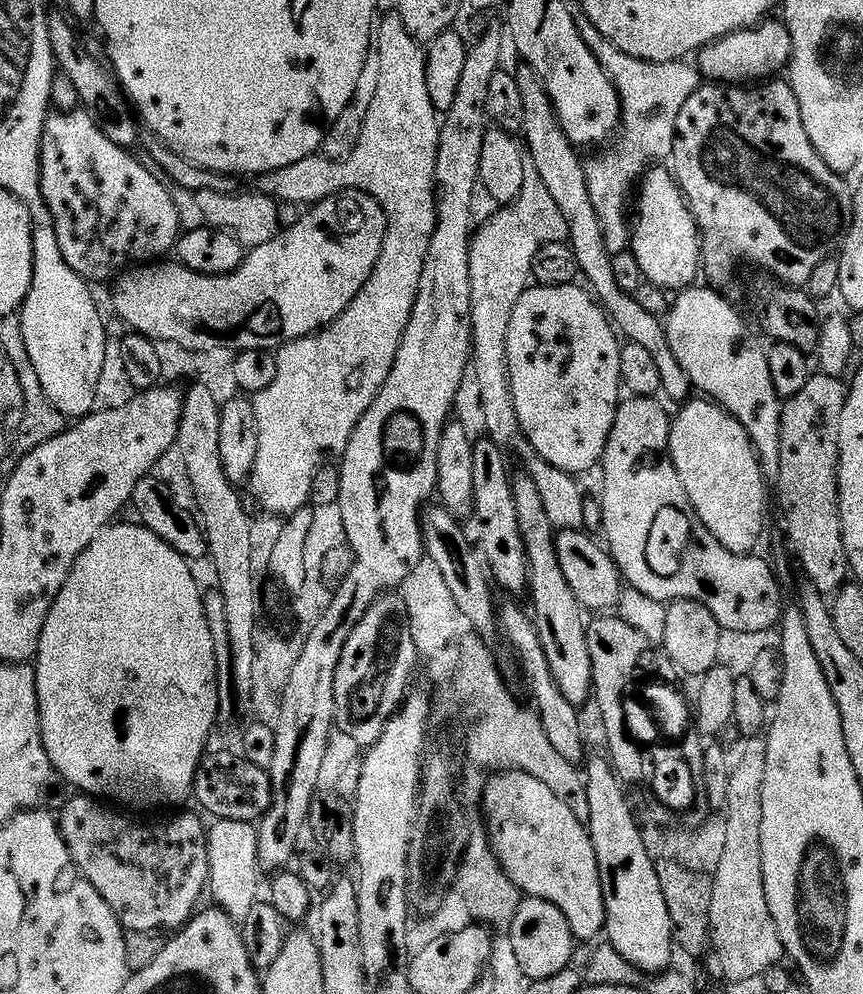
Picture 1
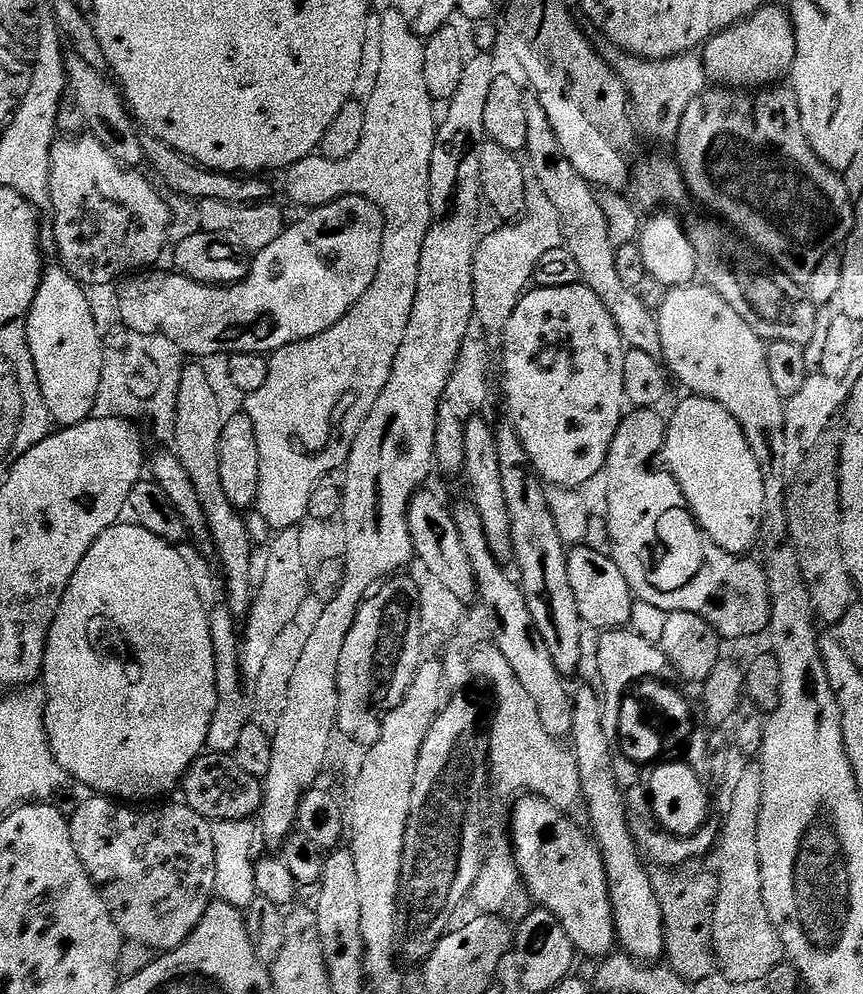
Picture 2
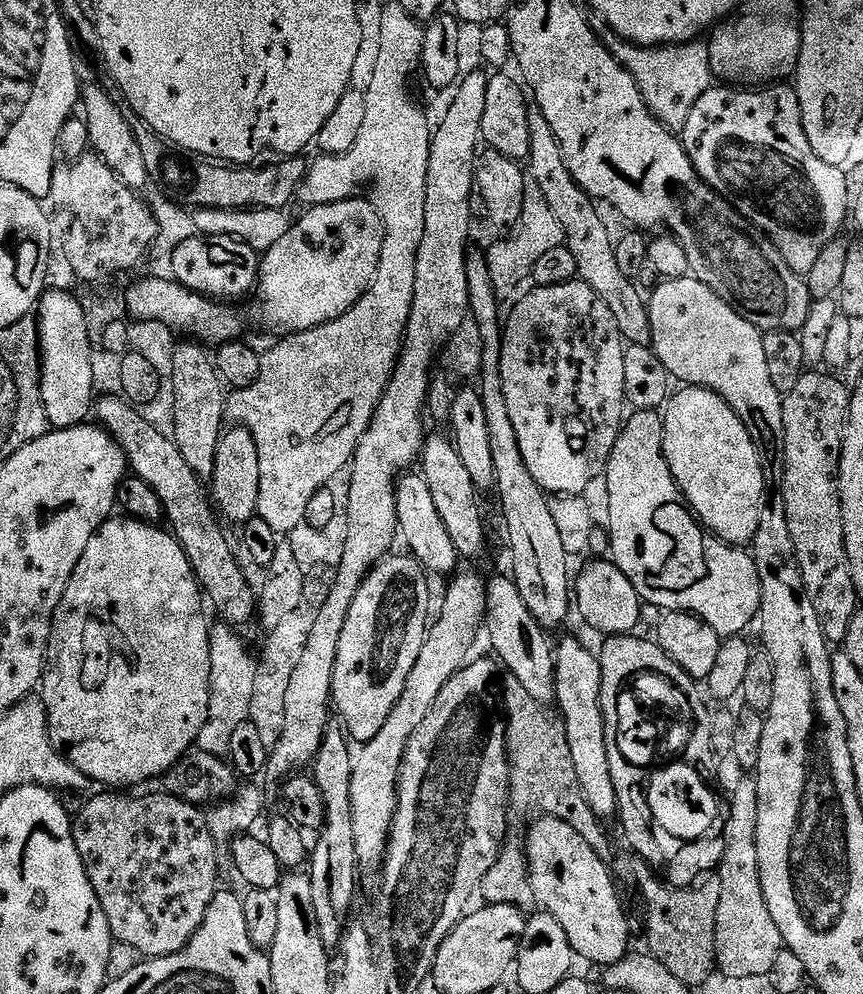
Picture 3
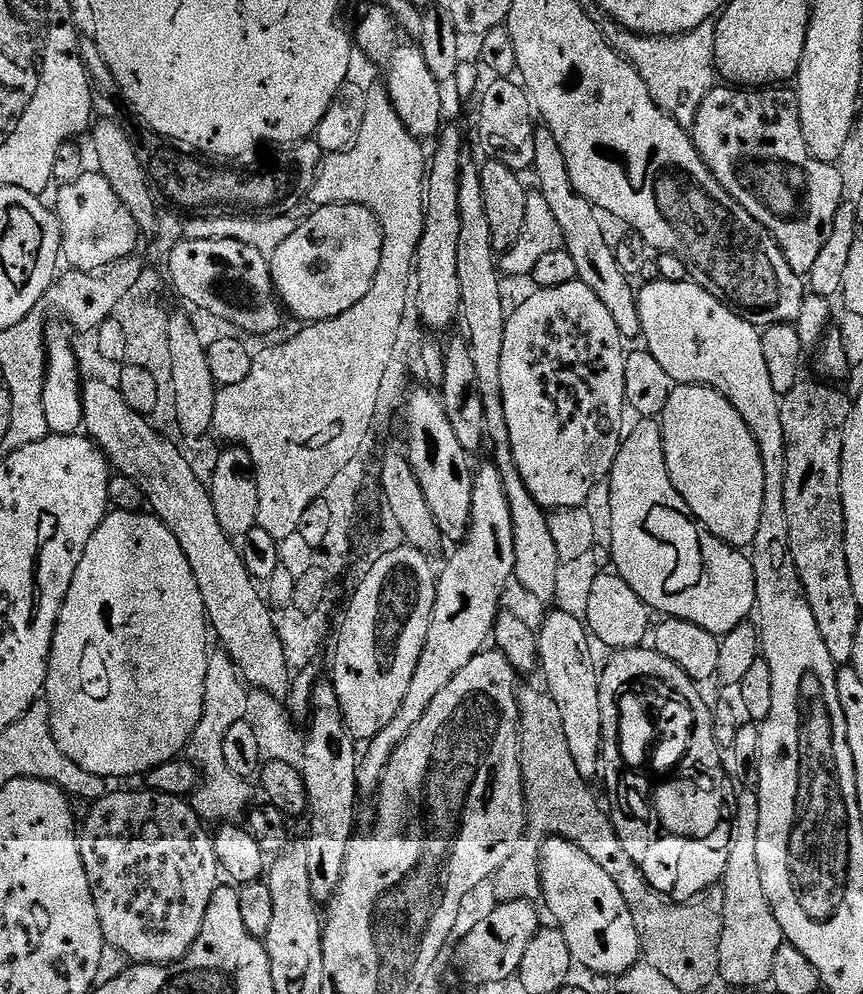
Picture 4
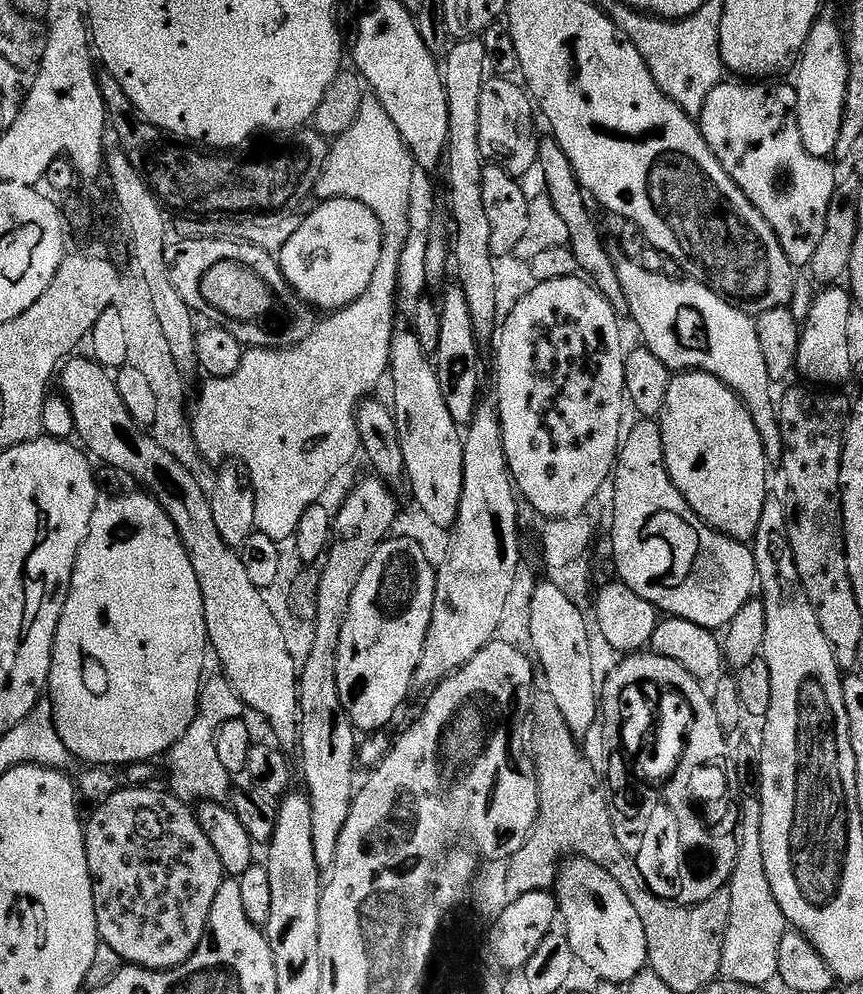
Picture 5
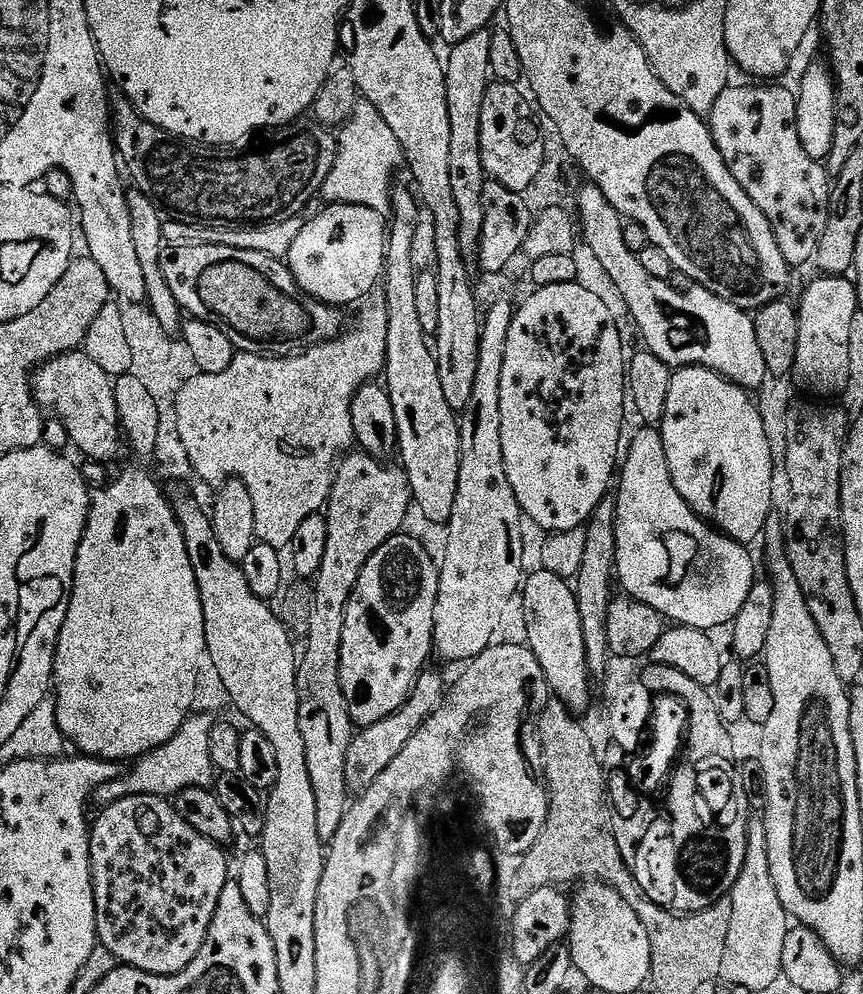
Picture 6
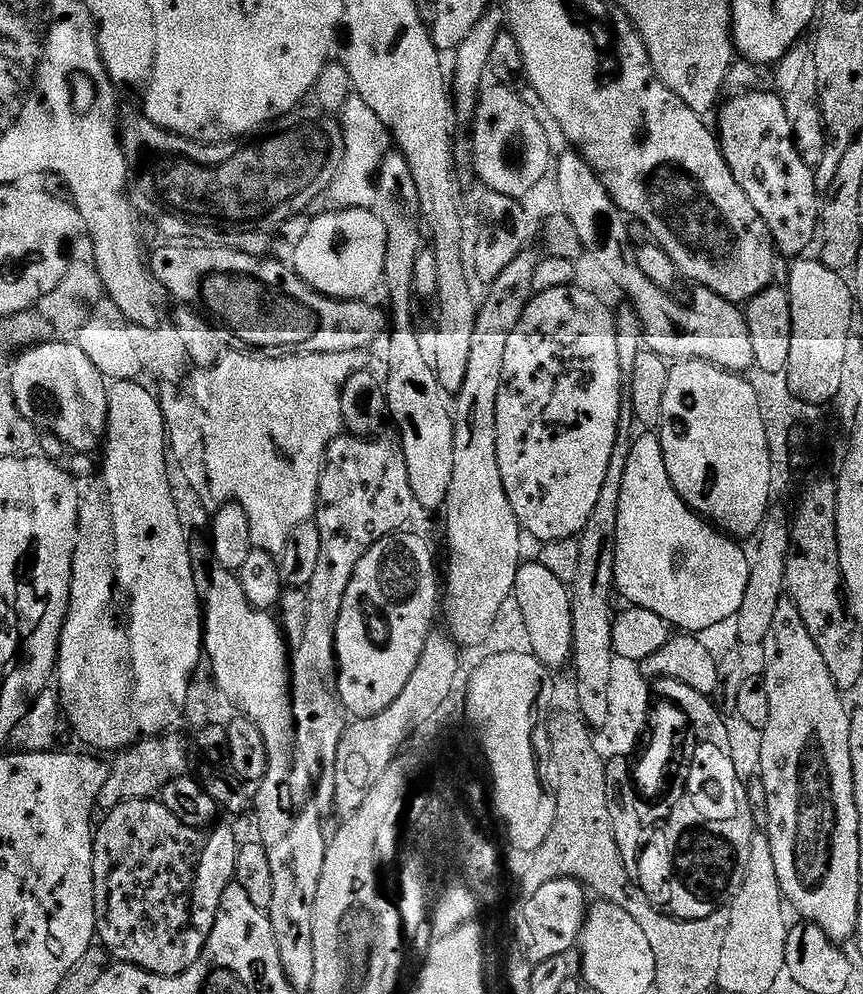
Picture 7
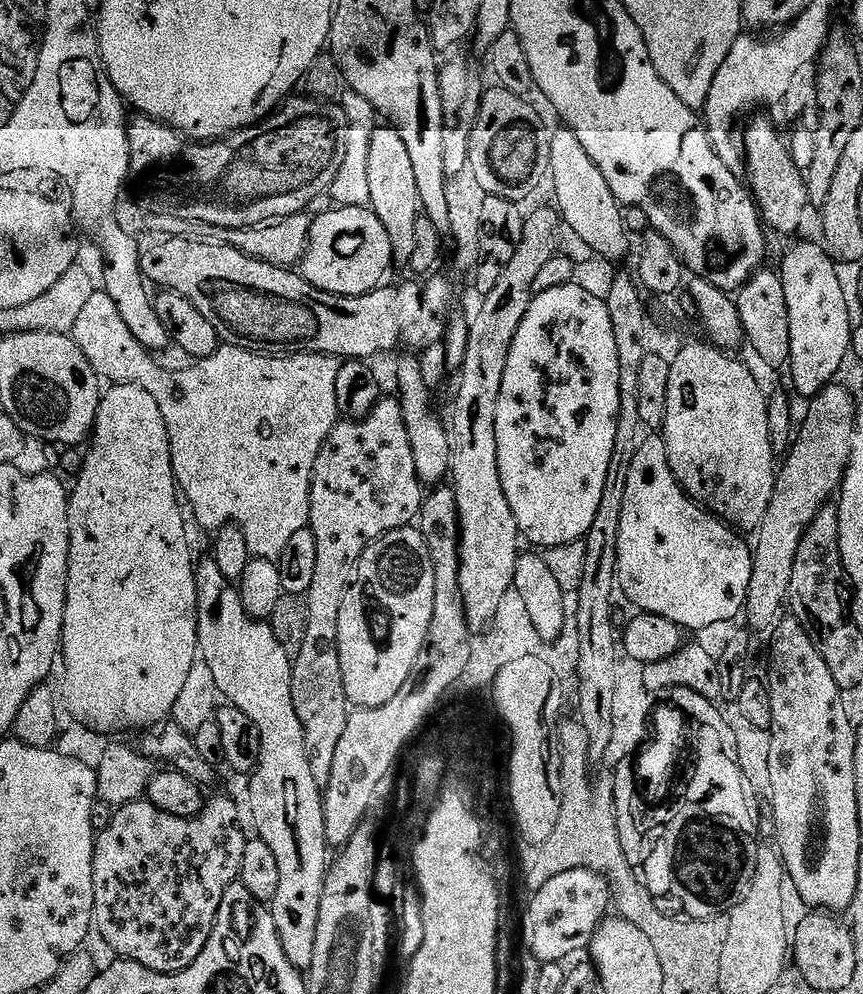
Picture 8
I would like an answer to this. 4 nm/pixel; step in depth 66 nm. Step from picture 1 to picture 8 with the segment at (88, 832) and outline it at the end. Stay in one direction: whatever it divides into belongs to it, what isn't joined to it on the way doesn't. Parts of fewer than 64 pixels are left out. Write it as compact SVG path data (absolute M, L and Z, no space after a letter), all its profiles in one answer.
M216 796L213 800L211 797L205 803L204 809L197 816L193 816L191 820L174 818L174 814L166 814L162 810L158 810L144 798L134 801L132 804L117 807L111 814L113 814L112 821L104 829L99 829L94 850L94 866L92 867L94 870L94 910L92 911L92 919L95 935L97 932L116 951L117 957L133 960L155 972L171 974L186 970L196 961L198 954L202 954L202 950L214 930L218 906L222 906L222 894L226 894L228 887L239 881L242 870L242 850L246 843L246 835L244 836L243 830L240 829L240 812L230 797Z

